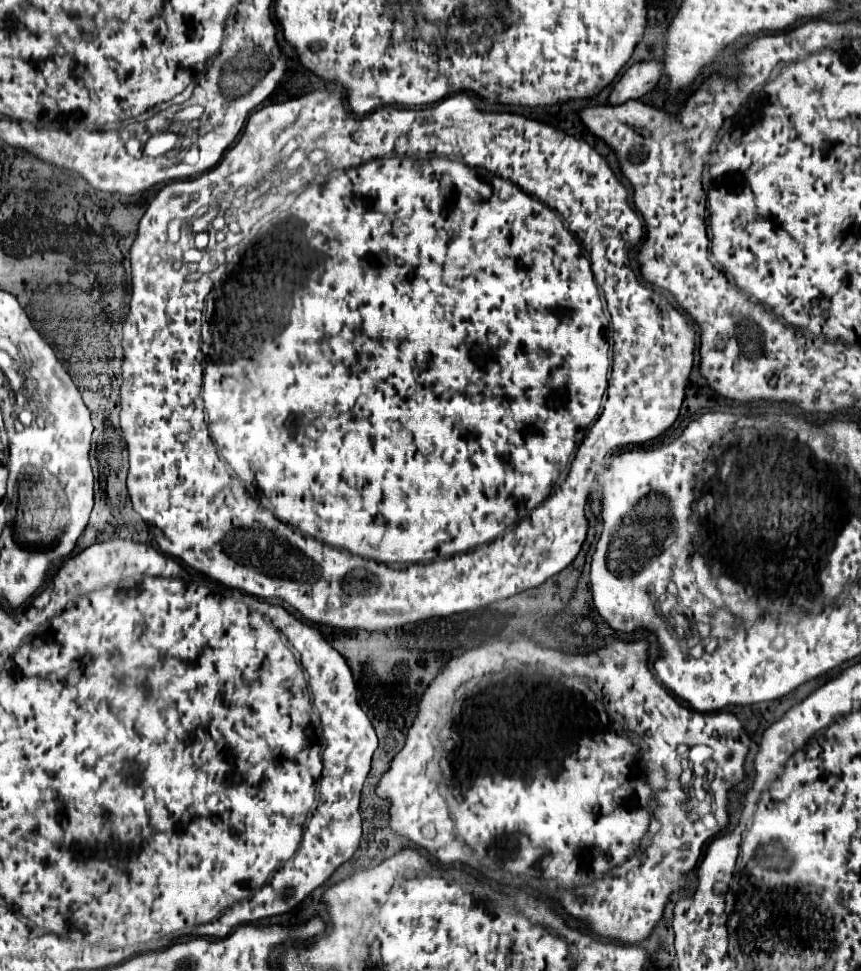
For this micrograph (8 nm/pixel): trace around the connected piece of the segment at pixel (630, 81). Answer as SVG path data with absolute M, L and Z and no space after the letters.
M638 62L630 66L618 82L612 84L608 102L610 104L624 104L626 100L640 98L646 92L650 92L656 82L662 76L662 64L660 62Z

